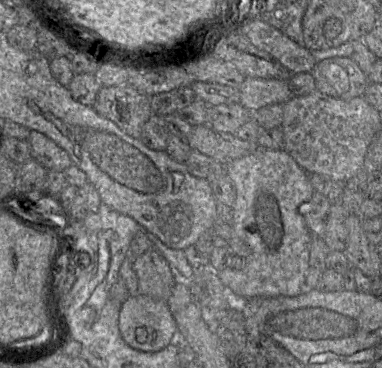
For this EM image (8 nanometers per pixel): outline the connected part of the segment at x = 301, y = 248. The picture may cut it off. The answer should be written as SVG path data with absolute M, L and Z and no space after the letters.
M260 146L254 152L252 152L252 153L246 155L246 156L243 156L241 158L235 159L235 160L229 162L227 165L225 165L225 173L232 180L233 185L235 187L235 192L236 192L235 193L235 202L232 206L233 232L232 232L231 239L228 241L228 245L230 247L230 255L236 255L236 256L242 257L243 260L244 260L243 268L240 269L240 270L231 269L229 267L225 266L221 271L217 272L218 277L220 278L223 285L226 287L226 289L229 292L229 294L231 295L231 297L234 300L249 300L249 299L252 299L252 298L265 298L265 297L276 297L276 296L293 297L293 296L297 296L297 295L301 294L304 290L312 290L312 289L305 289L305 285L304 285L305 274L306 274L306 272L307 272L309 266L310 266L309 265L309 246L310 246L310 242L311 242L311 239L312 239L312 233L310 232L310 230L307 227L305 218L303 217L303 215L301 215L298 212L299 206L303 203L308 202L311 199L311 197L312 197L312 195L315 191L310 180L309 180L309 176L308 176L309 173L306 172L301 166L299 166L296 163L296 161L293 159L293 157L289 153L287 153L284 149L273 150L273 149L268 149L268 148L264 148L264 147L260 147Z

